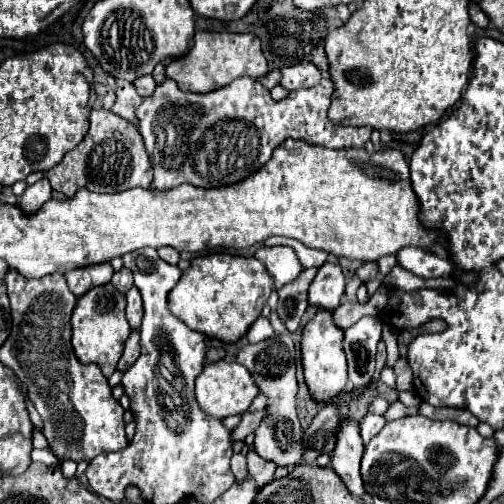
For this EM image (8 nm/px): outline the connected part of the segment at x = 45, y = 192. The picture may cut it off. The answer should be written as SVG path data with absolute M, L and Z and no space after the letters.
M43 177L41 181L37 181L35 185L25 189L25 193L21 195L21 201L19 201L19 209L25 215L33 215L49 199L51 199L51 185L49 185L47 177Z

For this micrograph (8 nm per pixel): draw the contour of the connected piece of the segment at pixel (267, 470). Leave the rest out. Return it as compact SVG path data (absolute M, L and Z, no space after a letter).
M249 451L247 455L247 461L249 461L249 473L259 481L261 487L265 487L267 483L271 483L275 477L275 465L273 463L267 463L263 457L259 457L255 451Z

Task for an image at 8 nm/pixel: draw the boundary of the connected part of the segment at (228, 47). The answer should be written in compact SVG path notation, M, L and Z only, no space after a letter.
M199 31L195 33L195 45L193 49L179 57L173 59L165 73L169 79L173 79L181 91L189 93L209 93L215 89L221 89L223 85L229 85L237 77L263 77L267 75L267 61L261 53L261 41L253 33L209 33L209 31Z

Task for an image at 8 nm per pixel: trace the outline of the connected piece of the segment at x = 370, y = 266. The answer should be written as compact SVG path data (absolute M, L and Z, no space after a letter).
M363 263L359 269L357 269L357 275L361 277L361 281L369 281L369 279L375 279L379 277L379 269L377 269L377 263Z

